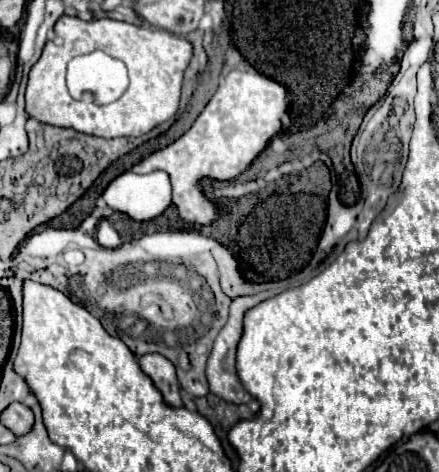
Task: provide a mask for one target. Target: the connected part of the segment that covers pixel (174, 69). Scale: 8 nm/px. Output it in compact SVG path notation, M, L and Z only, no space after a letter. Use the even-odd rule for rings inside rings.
M61 16L55 22L53 32L61 38L61 44L47 42L41 52L41 58L33 64L29 72L29 82L25 90L25 110L31 118L49 126L73 128L83 134L113 138L143 136L151 128L175 116L179 106L183 70L187 68L191 58L191 44L187 40L165 30L151 32L149 28L139 28L109 18L93 18L89 22L83 22L77 16ZM99 50L125 62L129 70L131 84L119 100L105 98L103 90L99 92L99 96L85 92L87 88L99 88L99 66L107 68L107 54L99 54Z

